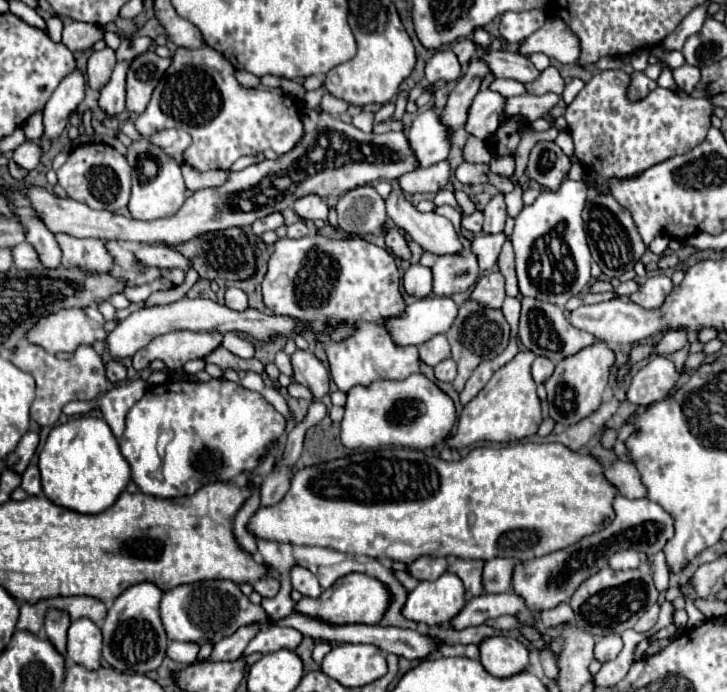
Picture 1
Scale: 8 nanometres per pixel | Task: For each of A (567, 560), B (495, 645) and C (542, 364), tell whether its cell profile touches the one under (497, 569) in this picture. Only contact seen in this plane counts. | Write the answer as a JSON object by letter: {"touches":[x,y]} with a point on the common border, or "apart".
{"A":{"touches":[511,577]},"B":"apart","C":"apart"}

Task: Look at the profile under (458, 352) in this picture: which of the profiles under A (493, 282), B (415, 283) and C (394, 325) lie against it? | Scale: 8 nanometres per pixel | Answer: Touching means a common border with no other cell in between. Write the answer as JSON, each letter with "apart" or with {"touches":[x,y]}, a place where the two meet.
{"A":{"touches":[481,306]},"B":"apart","C":{"touches":[455,318]}}

